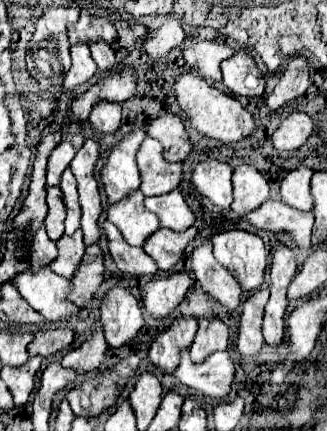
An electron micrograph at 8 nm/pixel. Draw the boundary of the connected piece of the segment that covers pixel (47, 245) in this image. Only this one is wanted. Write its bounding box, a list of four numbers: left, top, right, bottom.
[29,228,57,270]

